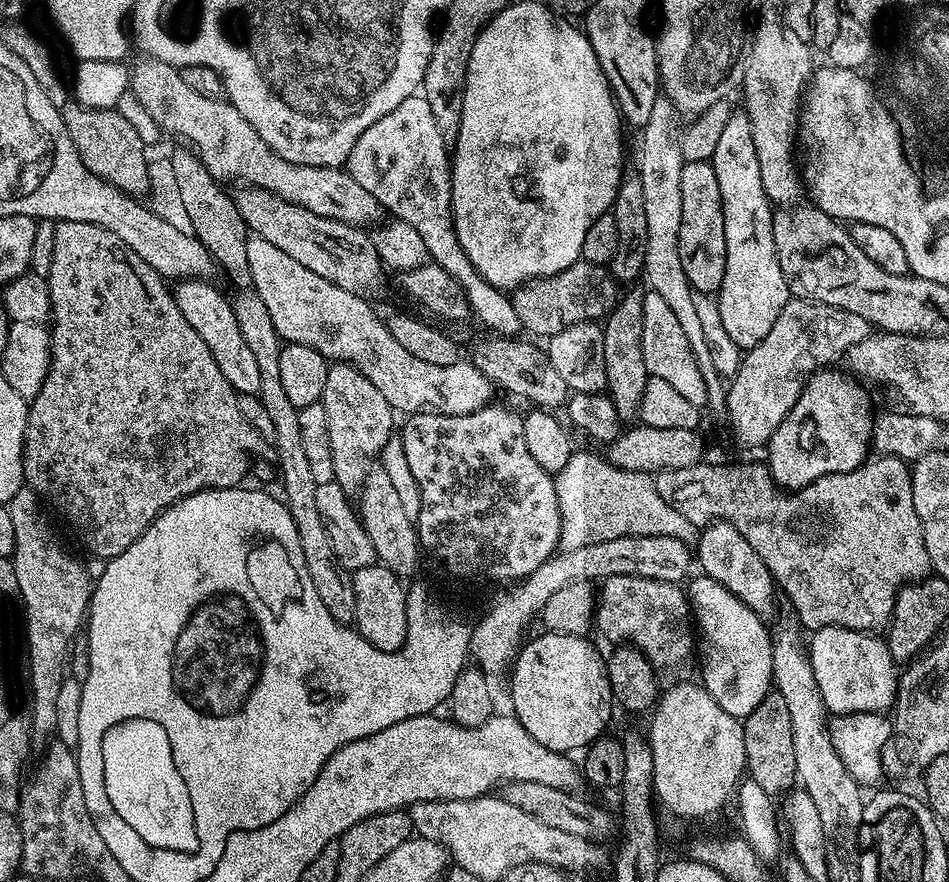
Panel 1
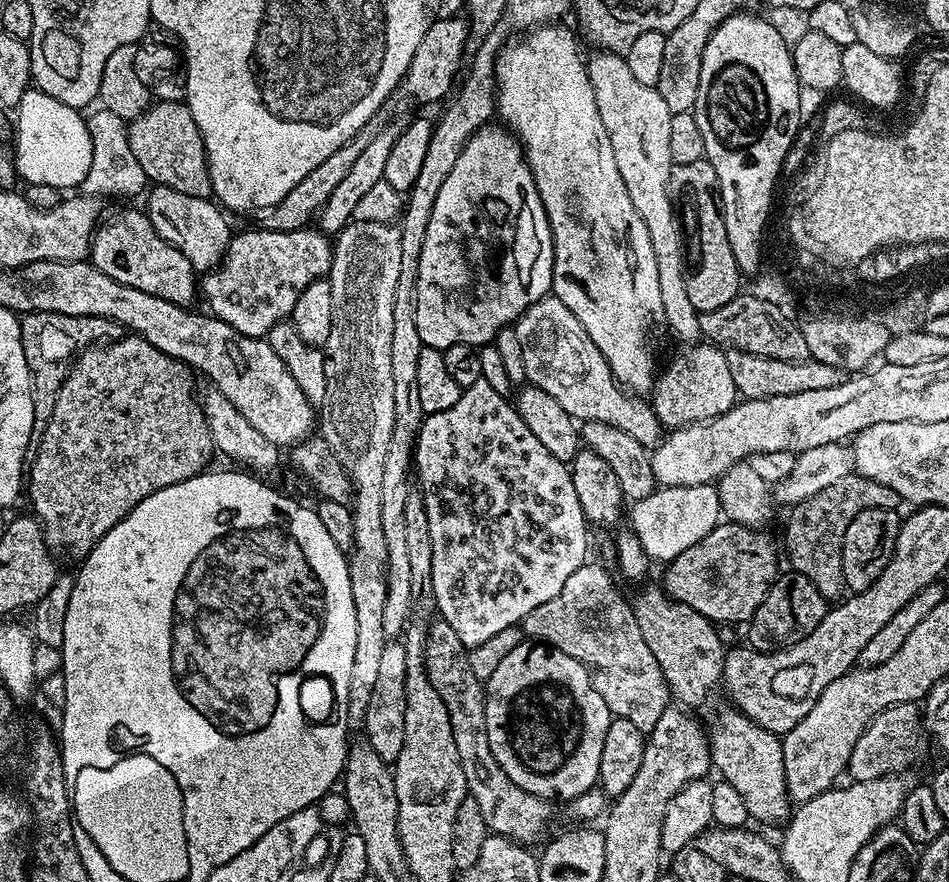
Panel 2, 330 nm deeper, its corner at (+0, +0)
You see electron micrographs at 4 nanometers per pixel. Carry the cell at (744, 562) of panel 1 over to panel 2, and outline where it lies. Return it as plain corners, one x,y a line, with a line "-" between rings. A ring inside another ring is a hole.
559,295
543,296
528,307
514,325
519,345
522,346
525,374
529,385
546,390
550,398
562,405
562,410
577,422
593,420
617,426
637,438
649,450
656,447
664,434
663,425
651,405
641,397
627,394
613,378
606,358
590,340
590,334
574,318

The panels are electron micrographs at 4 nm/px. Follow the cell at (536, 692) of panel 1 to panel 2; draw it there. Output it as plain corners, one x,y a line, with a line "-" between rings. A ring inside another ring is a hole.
522,642
518,646
514,646
514,650
510,650
510,654
506,654
506,658
502,658
498,670
494,670
494,674
486,681
484,705
486,706
486,738
490,738
490,754
494,754
498,766
502,766
502,770
506,770
506,778
510,778
510,782
514,782
514,786
522,786
522,790
526,790
526,794
534,794
549,802
557,802
556,800
570,802
574,797
597,787
600,778
600,763
602,762
602,746
606,746
606,730
614,717
611,710
607,708
606,702
602,702
602,694
598,694
598,690
594,690
591,671
585,664
570,658
570,654
562,654
562,650
551,648
546,643

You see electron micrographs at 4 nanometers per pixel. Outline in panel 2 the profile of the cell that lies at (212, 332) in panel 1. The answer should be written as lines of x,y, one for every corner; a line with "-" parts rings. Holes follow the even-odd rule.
124,208
113,216
105,215
101,219
92,236
90,263
102,270
102,274
114,278
114,282
134,286
151,296
166,298
166,302
188,306
198,296
196,269
186,254
170,246
170,242
157,234
150,218
141,209
139,212
136,208

